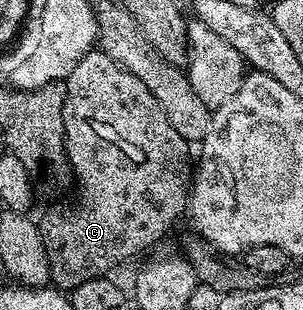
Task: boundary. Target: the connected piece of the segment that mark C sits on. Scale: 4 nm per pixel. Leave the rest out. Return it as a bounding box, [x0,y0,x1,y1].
[37,49,193,292]

